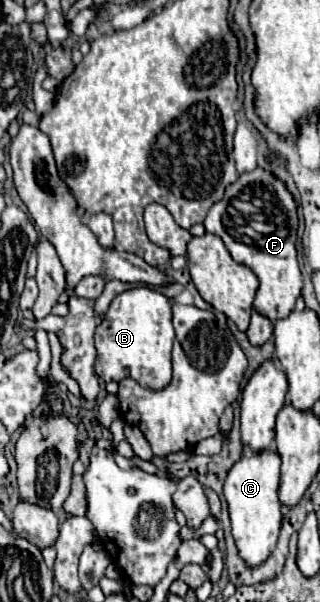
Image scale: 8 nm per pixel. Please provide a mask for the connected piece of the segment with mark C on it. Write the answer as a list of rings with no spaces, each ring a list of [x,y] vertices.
[[[263,449],[251,457],[241,457],[225,479],[225,499],[229,503],[229,517],[239,555],[247,565],[261,565],[275,549],[281,529],[281,501],[277,497],[281,457],[277,451]]]

